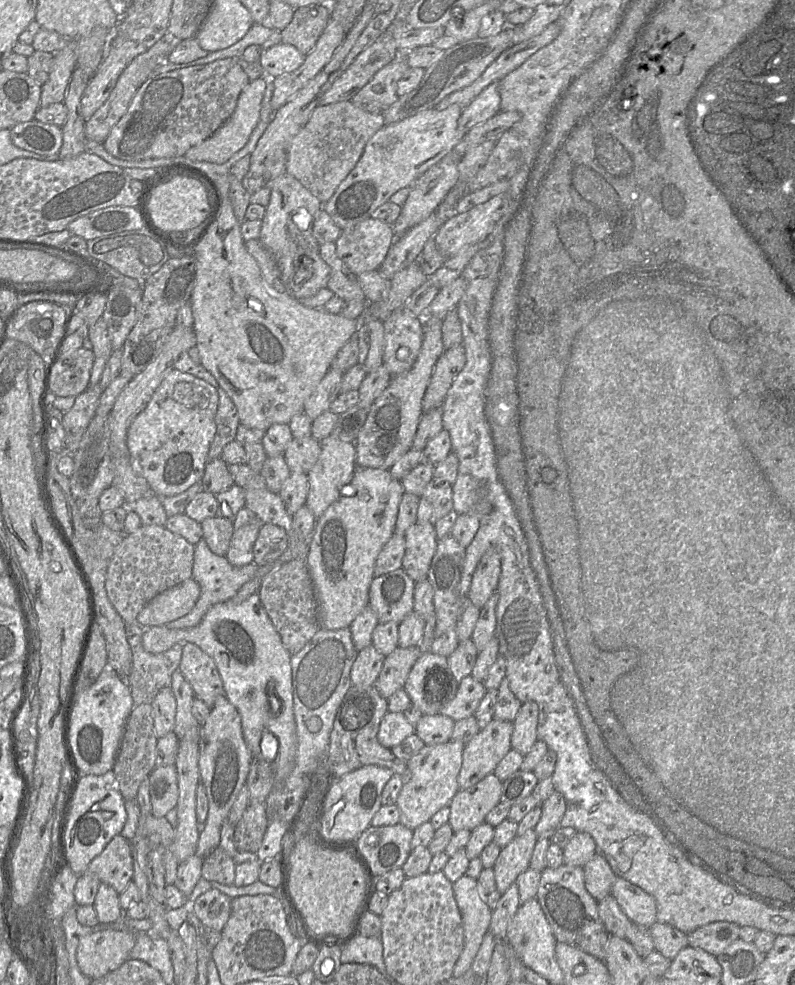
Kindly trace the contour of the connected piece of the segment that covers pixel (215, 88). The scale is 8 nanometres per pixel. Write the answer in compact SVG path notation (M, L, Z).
M225 58L150 76L137 90L127 112L104 140L106 151L127 161L184 156L191 147L211 136L233 113L241 91L250 82L238 59Z

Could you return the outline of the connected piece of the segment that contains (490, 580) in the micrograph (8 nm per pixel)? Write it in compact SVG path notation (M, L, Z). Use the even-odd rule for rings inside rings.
M489 549L480 559L467 595L468 600L481 609L497 591L501 573L500 555L497 550Z

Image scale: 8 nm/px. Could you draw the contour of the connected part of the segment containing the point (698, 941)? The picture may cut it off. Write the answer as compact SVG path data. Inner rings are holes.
M718 921L701 926L688 934L688 946L702 949L713 956L721 954L739 939L741 926L733 922Z

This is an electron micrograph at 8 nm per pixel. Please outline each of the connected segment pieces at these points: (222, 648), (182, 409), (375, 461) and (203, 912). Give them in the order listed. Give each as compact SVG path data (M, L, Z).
M258 593L252 594L241 603L231 600L213 605L204 615L201 622L192 628L170 629L163 626L153 626L147 629L141 637L143 648L151 654L169 650L174 644L193 643L206 652L215 662L223 681L225 697L238 710L242 721L244 741L253 759L262 757L261 742L263 731L267 729L278 740L278 754L273 761L275 784L281 784L289 776L295 766L298 739L293 710L291 654L284 647L281 637L264 609Z
M172 369L146 408L132 420L127 445L133 466L157 496L180 494L202 480L216 434L218 405L218 392L212 385L192 374Z
M423 317L423 341L413 367L406 373L392 377L386 389L371 405L367 419L355 441L356 463L360 468L389 470L408 452L423 415L422 400L429 385L434 366L445 348L442 342L443 319Z
M212 888L195 900L192 912L207 929L221 932L231 914L231 900L229 896Z

